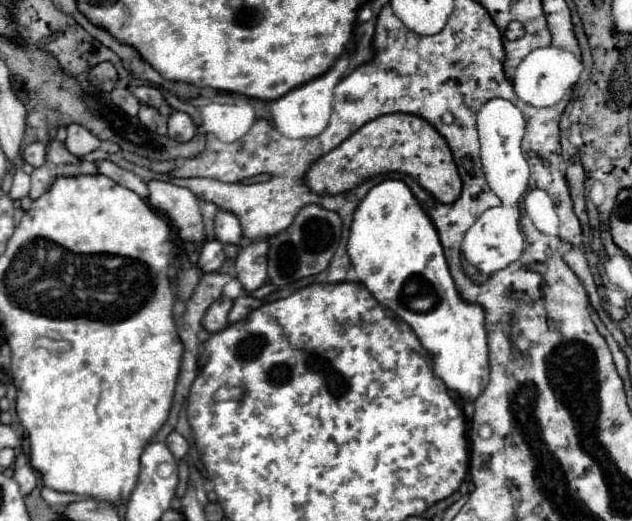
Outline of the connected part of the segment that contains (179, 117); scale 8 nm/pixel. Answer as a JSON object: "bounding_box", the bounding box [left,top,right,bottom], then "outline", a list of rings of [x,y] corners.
{"bounding_box":[168,112,196,140],"outline":[[[174,112],[168,120],[168,136],[174,140],[190,140],[196,134],[196,124],[186,112]]]}

